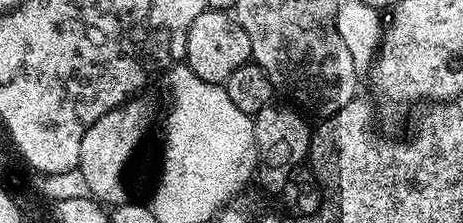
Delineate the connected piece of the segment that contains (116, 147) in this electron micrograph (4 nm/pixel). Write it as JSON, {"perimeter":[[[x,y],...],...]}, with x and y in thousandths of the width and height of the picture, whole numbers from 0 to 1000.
{"perimeter":[[[294,435],[227,507],[227,525],[192,561],[184,614],[175,614],[175,704],[166,758],[192,812],[197,870],[216,910],[255,919],[285,888],[283,762],[300,713],[300,673],[317,623],[317,583],[324,570],[326,480],[309,435]]]}

